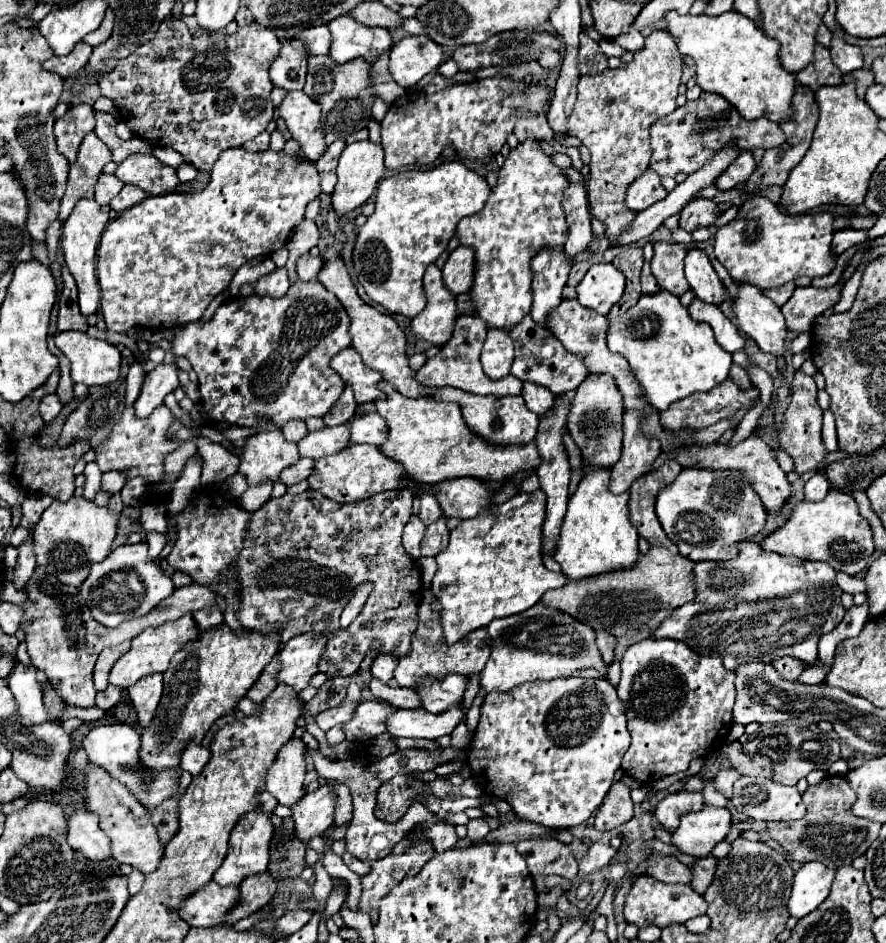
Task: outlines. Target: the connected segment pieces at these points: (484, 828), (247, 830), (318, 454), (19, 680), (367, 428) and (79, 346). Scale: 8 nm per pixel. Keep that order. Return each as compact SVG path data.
M472 819L472 821L468 823L468 839L480 841L480 839L484 839L488 833L490 833L490 825L488 825L486 819Z
M246 813L244 817L238 819L238 823L234 825L232 833L230 833L230 847L228 847L228 855L222 863L222 867L218 869L218 873L214 875L214 881L218 885L240 885L240 881L244 881L244 877L252 875L252 873L262 873L268 867L268 851L270 851L270 839L274 833L274 825L272 825L272 813Z
M344 423L338 427L326 427L322 431L308 433L304 441L300 441L298 449L302 457L310 457L316 461L328 455L336 455L348 445L350 445L350 425Z
M16 663L14 671L8 679L8 685L16 697L20 717L30 719L32 723L42 723L48 719L44 703L42 703L40 683L36 681L36 667L34 665Z
M378 413L352 417L350 425L352 425L352 443L368 443L380 447L388 439L388 425Z
M76 331L58 333L54 341L56 347L70 359L74 383L94 387L120 379L122 353L118 347Z

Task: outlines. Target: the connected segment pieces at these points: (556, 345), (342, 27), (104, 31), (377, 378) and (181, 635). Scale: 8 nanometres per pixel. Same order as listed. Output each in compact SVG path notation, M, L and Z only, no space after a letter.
M526 315L524 321L520 321L520 325L514 325L508 333L516 347L516 357L514 357L510 373L518 377L520 381L532 381L550 389L554 395L564 395L576 389L588 377L584 359L580 355L566 351L566 347L554 337L554 333L538 325L530 315Z
M348 13L332 19L328 29L332 33L328 57L336 63L346 63L356 57L374 63L392 45L392 37L386 29L362 25L354 17L348 17Z
M108 9L108 11L106 11L106 17L104 17L104 21L102 21L102 25L100 25L96 31L92 31L90 35L86 35L86 37L84 37L84 43L92 45L92 47L104 43L104 41L110 37L110 33L112 33L112 25L114 25L114 13L112 13L112 9Z
M354 347L342 349L334 359L332 359L332 369L344 379L346 385L352 385L354 397L358 403L364 401L376 401L384 393L378 389L378 383L382 381L382 373L370 369L364 365L360 353Z
M184 615L176 621L168 621L160 627L152 627L152 629L146 629L144 633L136 635L132 639L132 649L120 657L120 661L116 661L112 673L110 673L110 683L112 685L120 685L122 689L134 685L136 681L140 681L142 677L150 675L150 673L164 673L170 665L170 659L176 651L180 651L188 641L194 641L198 639L200 635L200 629L196 627L192 615Z

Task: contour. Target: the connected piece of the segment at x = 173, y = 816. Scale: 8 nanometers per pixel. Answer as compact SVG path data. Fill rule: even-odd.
M170 797L168 801L164 801L164 805L158 805L152 811L152 821L158 829L158 837L160 841L166 845L172 841L172 837L178 831L178 799Z

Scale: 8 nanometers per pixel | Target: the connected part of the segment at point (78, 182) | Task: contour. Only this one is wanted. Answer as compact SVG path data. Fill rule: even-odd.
M88 133L80 145L76 165L70 165L66 195L60 205L60 221L68 219L80 199L94 199L94 185L108 161L112 161L112 153L106 143L102 143L94 133Z

